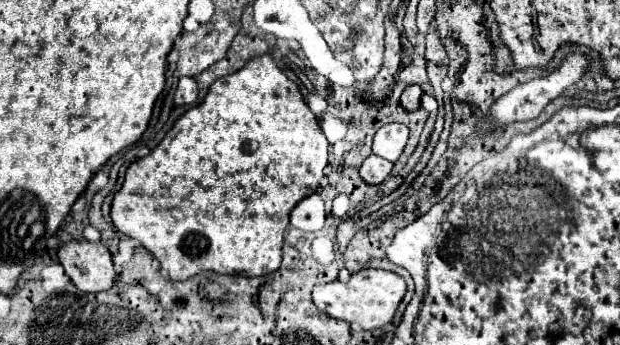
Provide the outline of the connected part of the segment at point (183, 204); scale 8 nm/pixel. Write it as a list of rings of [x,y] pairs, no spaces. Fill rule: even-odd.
[[[262,54],[256,56],[252,60],[246,62],[246,66],[234,74],[222,76],[218,78],[202,104],[192,106],[190,110],[186,110],[176,122],[174,126],[168,130],[168,134],[164,136],[164,140],[144,158],[132,162],[126,170],[126,180],[120,188],[120,192],[114,194],[112,200],[112,222],[118,224],[118,230],[130,238],[136,238],[144,248],[148,248],[154,258],[160,262],[160,266],[168,272],[168,276],[172,280],[188,280],[194,274],[202,272],[202,270],[212,270],[212,272],[220,272],[220,274],[246,274],[246,276],[264,276],[270,274],[274,270],[280,268],[282,262],[282,242],[284,242],[284,230],[290,222],[290,212],[292,208],[306,198],[308,194],[312,194],[318,186],[320,180],[324,178],[324,166],[326,166],[326,158],[328,158],[328,140],[316,120],[316,116],[312,114],[312,110],[308,108],[308,104],[302,98],[300,88],[276,66],[274,58],[270,54]]]

